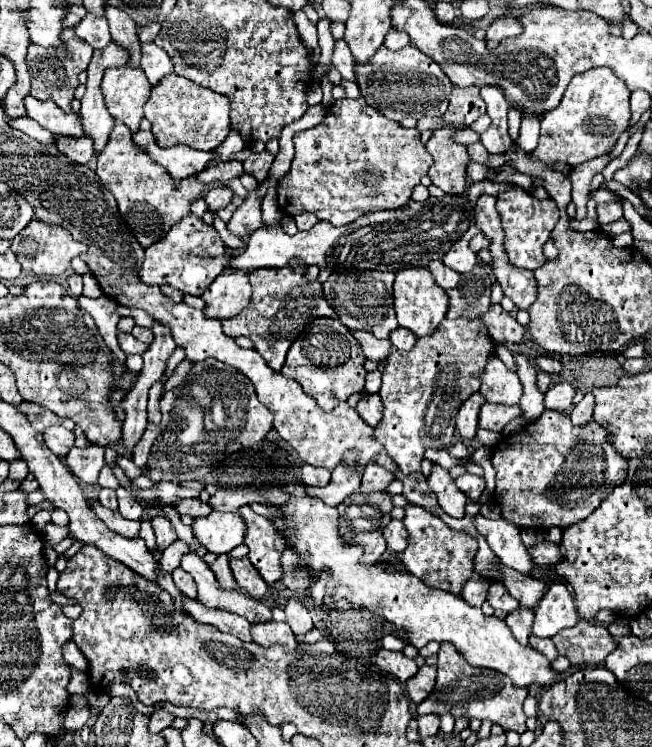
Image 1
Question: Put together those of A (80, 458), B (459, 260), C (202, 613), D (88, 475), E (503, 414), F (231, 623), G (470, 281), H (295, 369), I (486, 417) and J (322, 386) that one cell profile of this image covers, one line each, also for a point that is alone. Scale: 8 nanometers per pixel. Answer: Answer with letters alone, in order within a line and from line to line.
A D
B
C F
E I
G
H J

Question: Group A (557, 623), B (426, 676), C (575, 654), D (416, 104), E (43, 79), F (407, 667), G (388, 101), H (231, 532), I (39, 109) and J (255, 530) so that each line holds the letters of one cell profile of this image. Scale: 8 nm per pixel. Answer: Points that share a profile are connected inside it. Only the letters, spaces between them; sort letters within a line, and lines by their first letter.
A
B
C
D G
E
F
H
I
J

